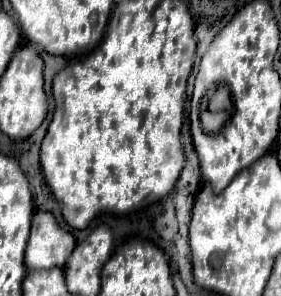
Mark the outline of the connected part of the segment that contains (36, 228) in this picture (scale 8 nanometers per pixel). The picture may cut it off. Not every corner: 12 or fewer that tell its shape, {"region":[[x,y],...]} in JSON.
{"region":[[35,211],[27,269],[63,267],[75,237]]}

